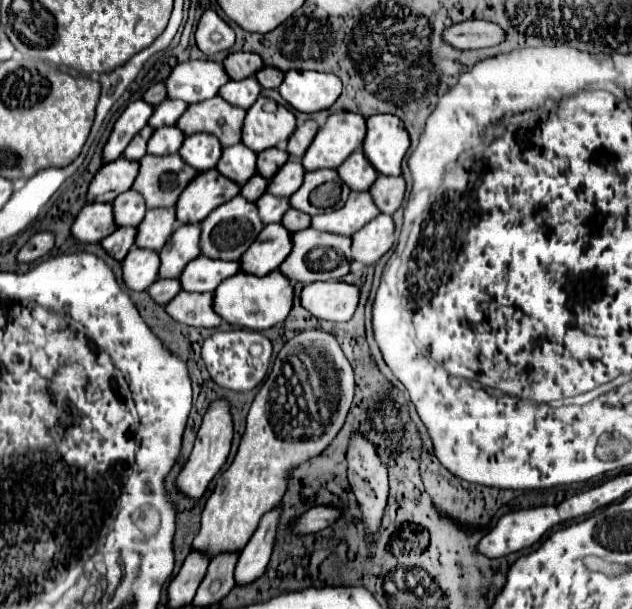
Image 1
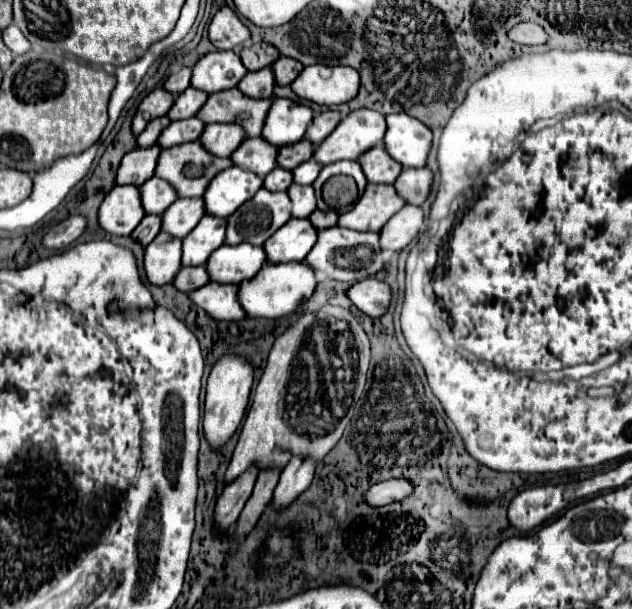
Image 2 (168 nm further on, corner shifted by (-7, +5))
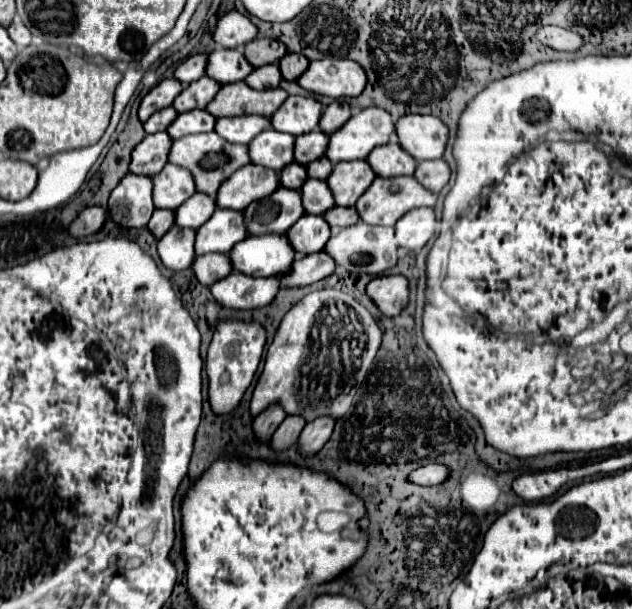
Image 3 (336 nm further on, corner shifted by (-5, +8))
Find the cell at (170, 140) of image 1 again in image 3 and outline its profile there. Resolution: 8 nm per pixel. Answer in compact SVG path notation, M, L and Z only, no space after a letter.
M191 110L185 114L179 114L175 122L167 128L171 138L181 138L187 134L199 134L199 132L213 132L217 118L209 114L207 110Z

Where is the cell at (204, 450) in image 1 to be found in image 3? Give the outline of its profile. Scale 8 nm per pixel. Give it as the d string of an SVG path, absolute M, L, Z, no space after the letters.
M227 318L215 326L215 334L209 344L207 364L205 364L207 378L209 378L209 402L215 414L231 412L239 404L241 396L249 388L255 370L261 362L265 342L267 342L265 328L253 320L247 322L247 320Z

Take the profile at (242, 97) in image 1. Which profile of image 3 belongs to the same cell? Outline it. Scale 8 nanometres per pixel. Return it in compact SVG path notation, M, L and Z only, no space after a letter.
M267 64L267 66L261 66L261 68L255 68L247 78L245 82L251 86L251 88L257 88L257 90L267 90L267 88L277 88L279 82L281 82L281 70L277 64Z

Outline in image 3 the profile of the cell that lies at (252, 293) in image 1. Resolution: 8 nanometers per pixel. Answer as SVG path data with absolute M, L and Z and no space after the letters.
M325 252L299 256L297 264L293 264L293 272L289 272L289 276L281 276L281 282L283 286L289 286L289 288L307 286L327 278L335 270L335 266L337 264L333 262L333 258L327 256Z

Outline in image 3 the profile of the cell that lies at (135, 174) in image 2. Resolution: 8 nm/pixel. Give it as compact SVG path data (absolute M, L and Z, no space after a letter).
M167 132L145 136L133 150L133 160L129 170L133 174L145 174L145 176L159 174L161 168L167 164L171 144L173 138L169 138Z

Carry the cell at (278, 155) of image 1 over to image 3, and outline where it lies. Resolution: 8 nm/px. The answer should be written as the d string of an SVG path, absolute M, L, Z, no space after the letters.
M313 130L305 136L299 136L295 142L295 162L307 166L313 160L319 160L325 156L329 144L329 136L321 130Z

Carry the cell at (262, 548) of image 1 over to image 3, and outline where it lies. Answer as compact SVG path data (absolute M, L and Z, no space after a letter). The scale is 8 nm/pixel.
M319 416L313 422L309 422L299 436L299 444L301 444L303 452L307 452L307 454L319 452L319 448L329 440L333 426L335 426L335 418L331 418L331 416Z

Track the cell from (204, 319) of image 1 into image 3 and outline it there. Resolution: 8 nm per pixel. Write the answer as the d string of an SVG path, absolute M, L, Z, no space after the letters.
M231 272L229 278L213 284L211 292L217 302L227 308L253 310L271 304L279 286L281 280L277 278L253 278L243 272Z

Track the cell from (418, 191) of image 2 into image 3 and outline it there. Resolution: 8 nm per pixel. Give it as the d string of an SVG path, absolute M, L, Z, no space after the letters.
M443 158L419 162L415 176L417 176L417 180L421 180L421 184L425 184L425 188L433 188L435 192L439 192L449 182L451 168Z

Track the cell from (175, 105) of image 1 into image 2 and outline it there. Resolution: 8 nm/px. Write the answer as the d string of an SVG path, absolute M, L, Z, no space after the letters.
M187 87L183 93L179 93L175 97L175 103L173 107L169 109L167 117L171 121L177 121L177 119L189 119L193 117L201 107L203 103L207 101L207 93L199 91L199 89L193 89L193 87Z

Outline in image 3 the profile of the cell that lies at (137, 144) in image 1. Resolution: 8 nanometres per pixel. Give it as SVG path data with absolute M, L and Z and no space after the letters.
M173 106L169 108L163 108L159 112L155 112L143 126L145 126L145 132L147 134L155 134L155 132L163 132L167 130L167 126L177 118L177 110Z

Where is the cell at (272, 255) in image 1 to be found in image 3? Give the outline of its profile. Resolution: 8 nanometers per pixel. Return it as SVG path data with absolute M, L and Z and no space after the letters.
M305 214L301 220L297 220L297 224L293 224L287 236L289 240L293 240L293 248L297 248L297 252L313 254L325 248L331 236L331 228L323 216Z

